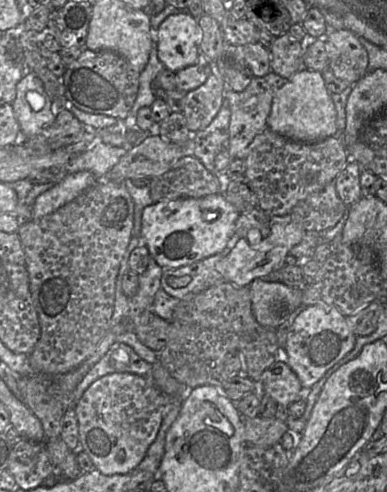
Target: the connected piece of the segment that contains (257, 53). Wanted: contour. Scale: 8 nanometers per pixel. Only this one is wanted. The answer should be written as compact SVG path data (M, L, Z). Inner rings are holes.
M224 41L223 50L215 61L215 66L218 73L228 84L230 78L233 78L239 71L245 68L250 69L255 77L262 77L271 72L270 52L268 48L258 42L245 45L233 45Z

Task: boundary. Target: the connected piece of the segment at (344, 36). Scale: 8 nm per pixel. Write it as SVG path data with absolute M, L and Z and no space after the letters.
M330 30L324 40L328 68L337 78L351 84L367 73L368 53L354 33Z

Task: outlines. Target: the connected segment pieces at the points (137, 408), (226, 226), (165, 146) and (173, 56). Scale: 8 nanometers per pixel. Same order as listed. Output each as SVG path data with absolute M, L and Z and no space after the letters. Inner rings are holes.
M122 372L100 377L89 385L74 407L78 421L80 449L90 457L94 468L106 476L132 473L155 441L167 404L168 395L137 374ZM121 450L125 452L125 458L120 461L117 460L117 454Z
M223 193L159 201L144 208L140 239L163 269L179 268L220 253L230 245L235 239L235 222L239 215L240 212ZM209 209L218 213L212 221L204 218L204 212Z
M153 130L141 143L128 147L126 153L108 173L108 179L151 179L167 172L186 155L187 143L172 143Z
M187 11L171 14L158 28L158 58L176 73L197 62L201 40L198 18Z

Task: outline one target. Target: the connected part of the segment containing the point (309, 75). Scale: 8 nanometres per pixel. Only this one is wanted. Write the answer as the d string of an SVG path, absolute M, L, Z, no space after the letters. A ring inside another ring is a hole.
M302 68L277 90L267 119L267 128L304 143L319 142L338 134L335 105L321 72Z

